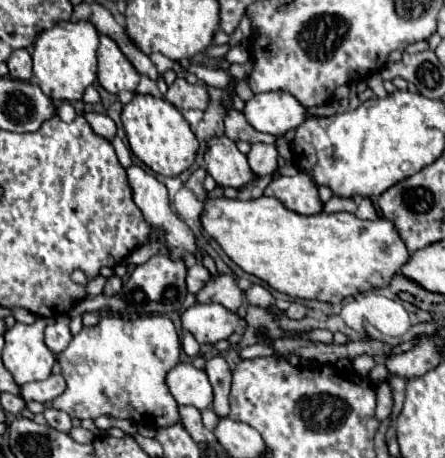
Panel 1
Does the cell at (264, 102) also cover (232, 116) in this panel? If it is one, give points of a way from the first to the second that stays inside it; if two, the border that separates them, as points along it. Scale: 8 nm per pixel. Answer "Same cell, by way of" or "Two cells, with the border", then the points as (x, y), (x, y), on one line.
Two cells, with the border (243, 112), (247, 121), (257, 131), (270, 133), (276, 138)

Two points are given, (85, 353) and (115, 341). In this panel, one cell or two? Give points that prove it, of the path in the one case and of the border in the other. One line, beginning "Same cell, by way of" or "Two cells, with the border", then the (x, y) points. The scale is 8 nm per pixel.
Same cell, by way of (100, 353)

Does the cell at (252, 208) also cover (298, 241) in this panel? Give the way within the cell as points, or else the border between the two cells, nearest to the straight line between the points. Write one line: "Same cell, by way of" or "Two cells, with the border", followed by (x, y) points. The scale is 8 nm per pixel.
Same cell, by way of (286, 225)

